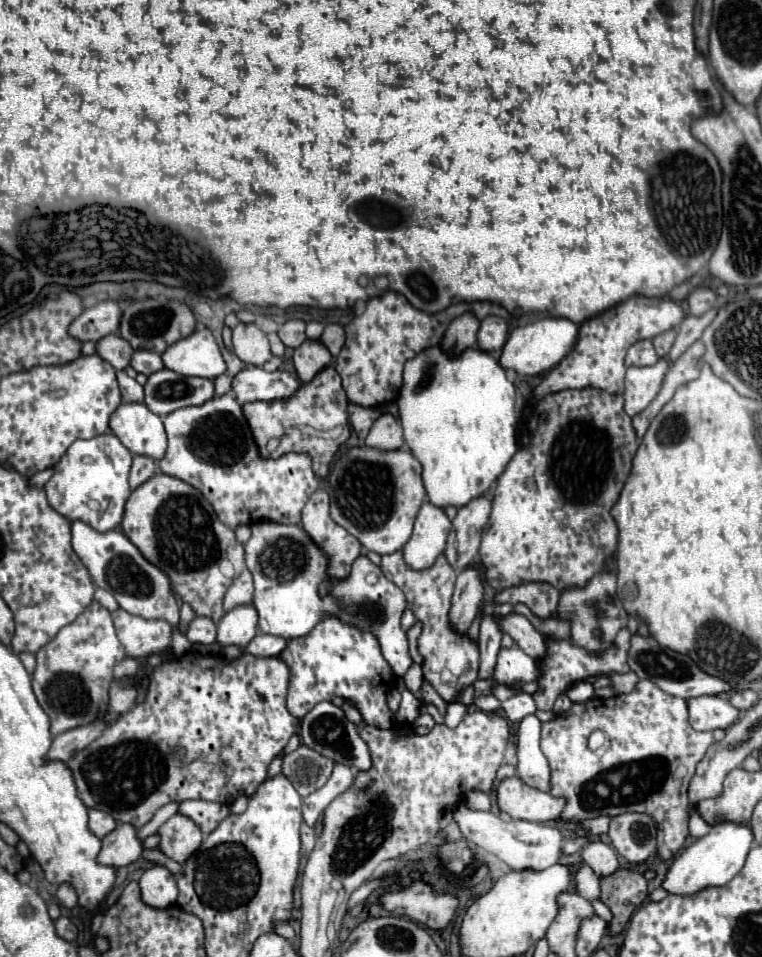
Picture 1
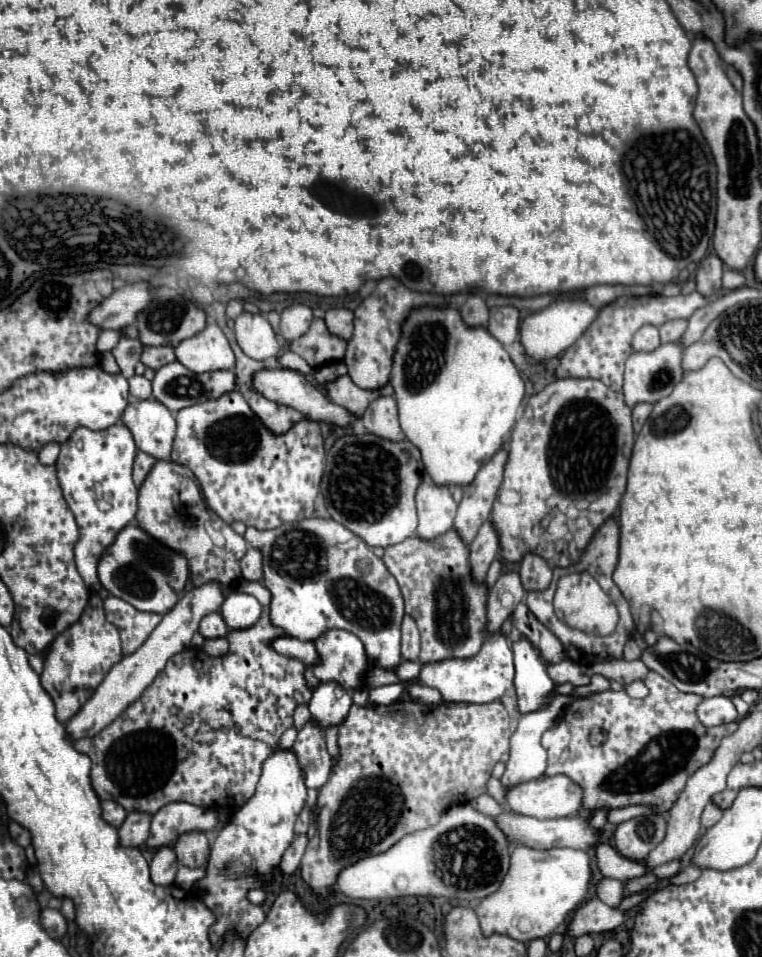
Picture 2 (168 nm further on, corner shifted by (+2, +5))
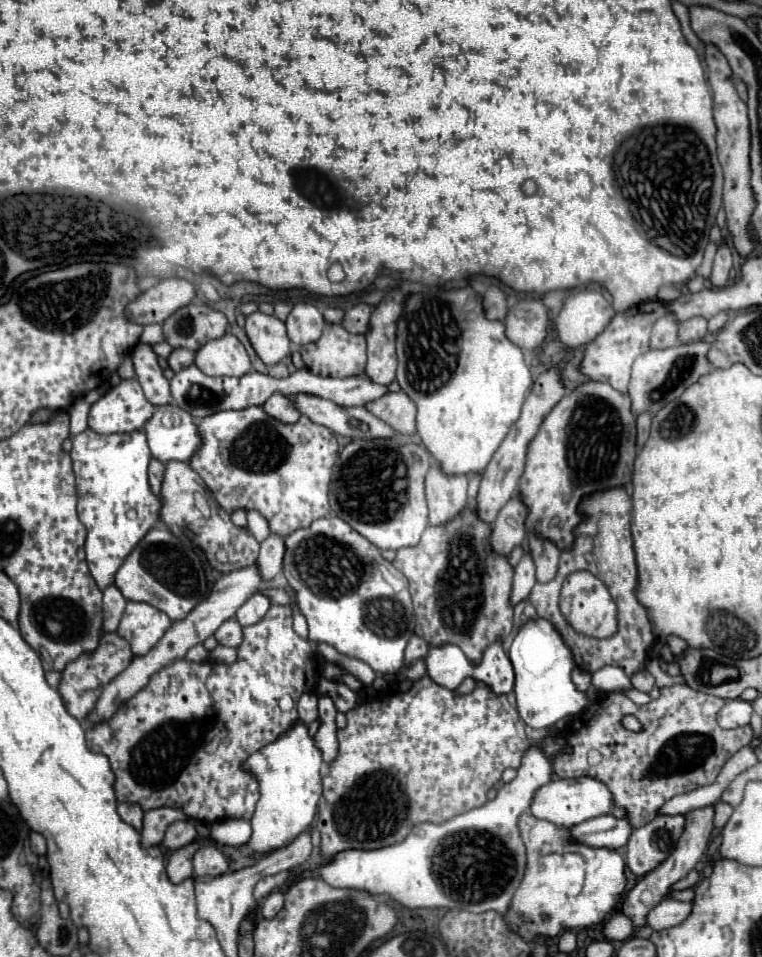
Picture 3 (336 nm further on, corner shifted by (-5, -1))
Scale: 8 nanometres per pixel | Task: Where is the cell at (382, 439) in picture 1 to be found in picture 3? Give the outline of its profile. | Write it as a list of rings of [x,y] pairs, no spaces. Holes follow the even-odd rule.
[[[387,393],[365,407],[369,413],[389,423],[399,437],[415,435],[415,403],[403,393]]]

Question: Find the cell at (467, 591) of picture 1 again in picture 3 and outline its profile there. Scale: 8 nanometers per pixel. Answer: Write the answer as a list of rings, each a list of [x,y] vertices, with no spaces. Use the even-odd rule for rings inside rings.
[[[515,495],[509,503],[499,511],[497,519],[491,525],[491,547],[497,555],[509,555],[527,535],[525,531],[525,515],[527,509],[521,503],[521,497]]]

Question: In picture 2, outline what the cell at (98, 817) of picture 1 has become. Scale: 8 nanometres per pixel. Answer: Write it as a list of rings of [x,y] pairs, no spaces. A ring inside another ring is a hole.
[[[102,801],[102,817],[106,819],[106,823],[120,827],[126,819],[126,811],[122,805],[118,805],[114,801]]]

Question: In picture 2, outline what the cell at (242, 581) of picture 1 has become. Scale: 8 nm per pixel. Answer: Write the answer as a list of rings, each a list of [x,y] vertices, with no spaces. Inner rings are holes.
[[[250,547],[242,557],[242,577],[248,581],[262,581],[262,551],[258,547]]]

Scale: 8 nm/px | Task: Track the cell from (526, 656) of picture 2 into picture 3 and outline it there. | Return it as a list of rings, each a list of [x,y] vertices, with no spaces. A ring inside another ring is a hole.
[[[545,619],[527,621],[511,649],[509,659],[515,669],[515,695],[517,695],[517,711],[519,717],[531,727],[531,729],[547,729],[555,721],[581,713],[589,699],[585,693],[579,693],[575,685],[571,683],[571,669],[573,669],[573,657],[561,635],[555,631],[555,627]]]

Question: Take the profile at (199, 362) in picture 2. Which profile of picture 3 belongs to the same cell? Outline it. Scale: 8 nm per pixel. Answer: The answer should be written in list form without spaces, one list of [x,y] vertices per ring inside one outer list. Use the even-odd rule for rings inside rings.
[[[225,333],[221,339],[213,339],[199,347],[195,353],[195,365],[205,375],[245,375],[251,371],[251,361],[245,347],[231,333]]]

